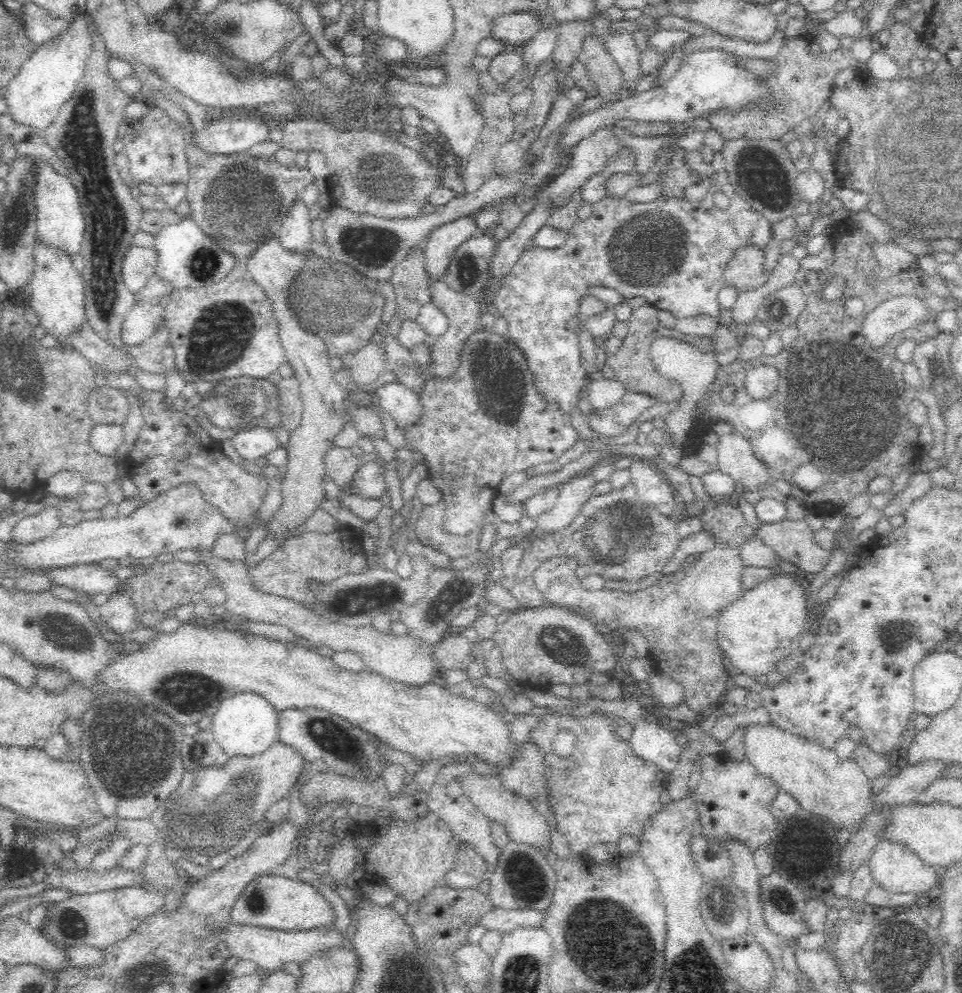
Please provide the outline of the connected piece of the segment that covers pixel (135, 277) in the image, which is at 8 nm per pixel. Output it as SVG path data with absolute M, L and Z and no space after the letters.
M135 244L128 248L122 264L122 278L131 293L143 292L148 280L155 274L157 252L151 247Z

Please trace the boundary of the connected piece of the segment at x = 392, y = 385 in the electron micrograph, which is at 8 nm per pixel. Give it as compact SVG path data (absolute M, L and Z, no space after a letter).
M397 380L384 383L376 391L383 410L389 412L400 432L416 428L422 422L424 407L419 395Z

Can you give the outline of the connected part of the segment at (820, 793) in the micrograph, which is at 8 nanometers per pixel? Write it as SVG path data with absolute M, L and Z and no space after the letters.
M774 723L744 725L742 734L745 758L760 774L768 776L778 788L791 794L802 810L824 816L834 828L846 828L851 833L871 810L871 798L875 794L870 780L852 757L842 760L835 748L824 748L816 741L799 737Z

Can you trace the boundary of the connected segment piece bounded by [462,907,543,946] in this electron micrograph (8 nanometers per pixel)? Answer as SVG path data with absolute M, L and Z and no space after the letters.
M492 907L477 918L476 925L468 931L467 943L462 944L462 946L479 944L479 940L488 930L503 933L520 927L540 927L542 919L543 911L533 908L504 910L503 908Z

